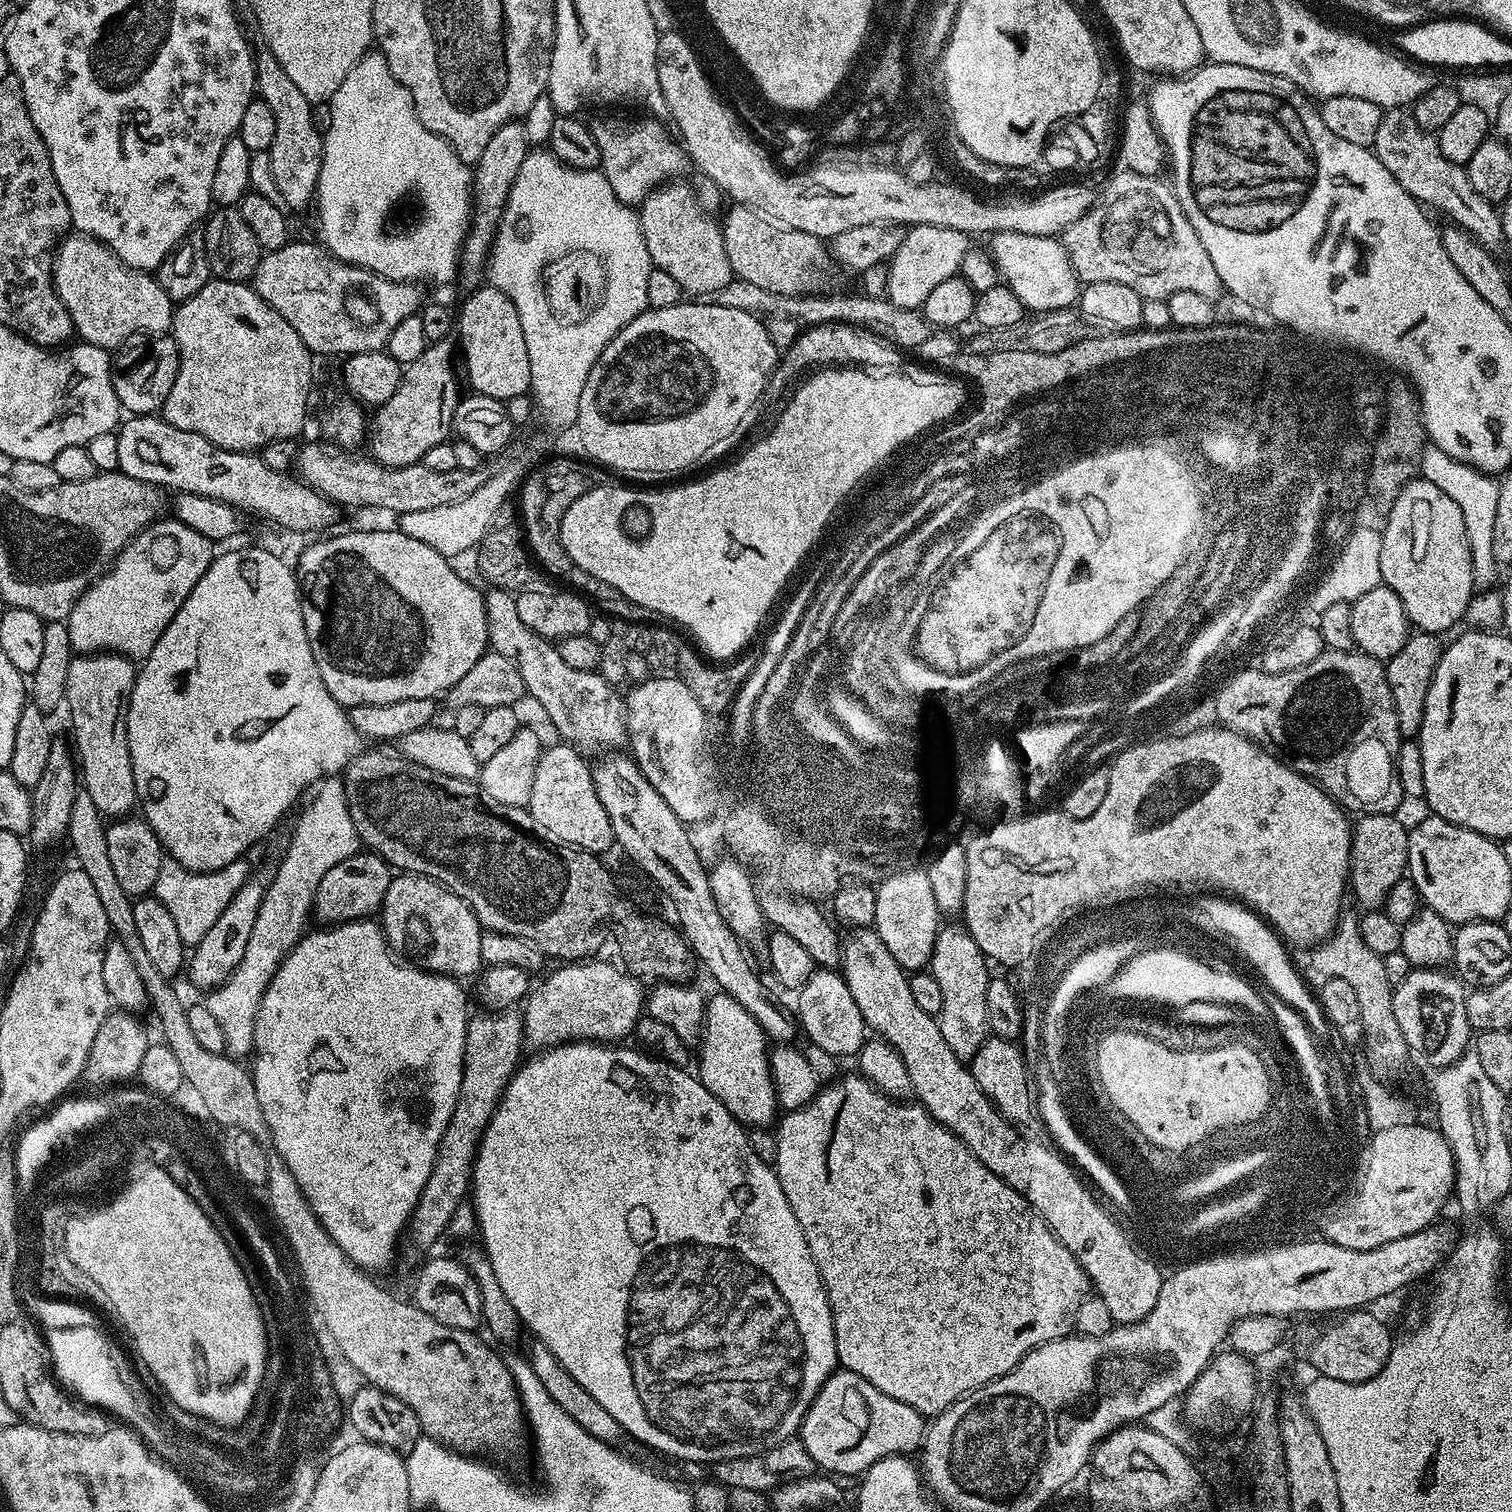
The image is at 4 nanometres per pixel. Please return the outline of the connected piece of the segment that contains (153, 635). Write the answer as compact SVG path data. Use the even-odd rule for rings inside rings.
M164 519L141 530L116 556L111 568L78 598L66 621L73 653L116 652L133 662L143 662L190 590L198 586L213 562L213 541L181 520Z

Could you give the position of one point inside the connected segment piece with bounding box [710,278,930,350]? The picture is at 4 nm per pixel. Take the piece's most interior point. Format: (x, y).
(905, 328)

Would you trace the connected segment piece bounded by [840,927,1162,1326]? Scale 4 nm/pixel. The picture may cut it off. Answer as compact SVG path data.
M866 927L849 933L843 941L840 953L842 975L850 986L850 994L858 1005L858 1010L862 1010L865 1025L871 1031L873 1028L876 1031L873 1033L879 1039L885 1040L898 1050L898 1054L902 1054L902 1062L906 1062L906 1071L910 1073L915 1099L939 1124L951 1130L976 1155L982 1166L998 1174L998 1178L1005 1180L1011 1188L1027 1198L1032 1211L1044 1219L1052 1233L1064 1243L1066 1250L1070 1250L1070 1254L1074 1254L1074 1258L1082 1265L1095 1295L1100 1296L1110 1309L1112 1321L1123 1326L1136 1324L1146 1318L1146 1314L1154 1310L1154 1302L1158 1302L1158 1290L1162 1283L1162 1272L1156 1269L1159 1268L1157 1261L1149 1260L1131 1246L1123 1227L1119 1223L1116 1225L1108 1217L1107 1210L1084 1189L1085 1181L1059 1151L1020 1136L1021 1129L998 1111L996 1105L978 1086L978 1082L974 1082L971 1067L959 1060L950 1046L946 1046L946 1038L942 1038L937 1017L926 1014L926 1010L920 1009L918 1002L914 1002L908 985L909 973L898 962L894 962L894 954L886 950L886 942L878 938L876 931Z

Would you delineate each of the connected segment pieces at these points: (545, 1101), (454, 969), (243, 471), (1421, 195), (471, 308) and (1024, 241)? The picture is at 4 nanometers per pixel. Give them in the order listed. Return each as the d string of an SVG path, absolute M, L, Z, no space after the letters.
M569 1042L557 1044L555 1048L541 1051L533 1060L525 1059L513 1072L511 1080L504 1090L504 1096L500 1099L500 1106L492 1113L484 1137L480 1140L480 1149L476 1151L476 1162L472 1165L472 1183L470 1196L474 1201L476 1213L476 1227L478 1236L484 1239L482 1250L490 1258L490 1266L494 1266L494 1278L498 1278L498 1286L502 1286L502 1294L510 1298L510 1306L518 1314L521 1325L533 1333L535 1339L542 1341L554 1354L554 1358L570 1374L574 1374L574 1382L586 1389L590 1398L597 1400L616 1421L621 1429L628 1432L636 1440L665 1452L668 1456L677 1456L680 1460L689 1460L692 1464L705 1464L711 1466L729 1460L730 1458L746 1458L750 1454L759 1454L778 1446L783 1440L791 1440L799 1433L800 1424L804 1415L808 1413L809 1406L814 1402L818 1390L826 1382L826 1378L837 1371L836 1339L834 1338L834 1322L828 1295L824 1289L824 1283L820 1277L818 1266L810 1254L810 1246L806 1242L806 1234L794 1218L794 1210L790 1210L790 1202L786 1202L786 1194L782 1194L782 1186L777 1178L772 1164L762 1162L758 1154L754 1154L754 1146L746 1131L745 1125L734 1119L730 1110L702 1086L702 1082L692 1073L692 1076L683 1067L669 1064L668 1061L653 1058L647 1051L635 1052L632 1048L620 1048L624 1046L609 1046L604 1042Z
M415 874L393 875L386 890L386 898L380 906L378 923L384 929L384 937L393 949L409 944L413 961L419 962L425 972L438 972L453 978L465 978L481 971L482 938L484 932L478 918L462 898L444 888L429 876Z
M153 414L151 416L132 416L131 418L125 419L123 423L119 425L118 431L116 432L118 438L118 462L120 463L119 471L123 472L124 475L134 478L135 480L141 480L143 484L155 484L161 489L167 490L167 488L176 488L177 493L189 492L190 494L198 494L199 496L205 496L206 498L214 498L215 500L221 500L222 503L228 504L230 507L239 510L241 513L247 514L247 512L253 512L256 516L261 516L264 520L269 520L272 524L277 524L280 528L285 528L288 532L316 532L312 534L320 534L328 528L336 520L336 512L338 512L337 505L333 504L332 501L321 496L319 492L312 489L309 484L303 482L295 482L291 484L285 473L279 472L278 470L270 470L270 466L266 466L266 462L262 462L259 455L250 452L231 452L230 450L222 450L218 446L214 446L206 438L202 438L202 434L194 434L193 432L187 432L186 430L178 430L178 426L170 426L164 421L159 415Z
M1391 108L1385 111L1382 122L1378 124L1372 149L1398 184L1421 205L1444 212L1457 227L1466 229L1474 236L1488 252L1500 254L1500 251L1505 251L1507 244L1497 207L1474 190L1463 165L1442 156L1435 137L1418 126L1409 109Z
M480 286L458 308L458 344L464 347L464 364L468 367L468 380L473 393L507 401L531 389L530 358L526 354L526 338L514 302L491 286Z
M998 232L991 237L991 240L990 255L996 263L999 279L1007 287L1011 288L1012 293L1020 299L1025 309L1031 310L1033 313L1040 313L1054 311L1056 308L1071 309L1077 303L1078 281L1076 272L1072 268L1067 250L1057 237L1027 236L1017 232Z

